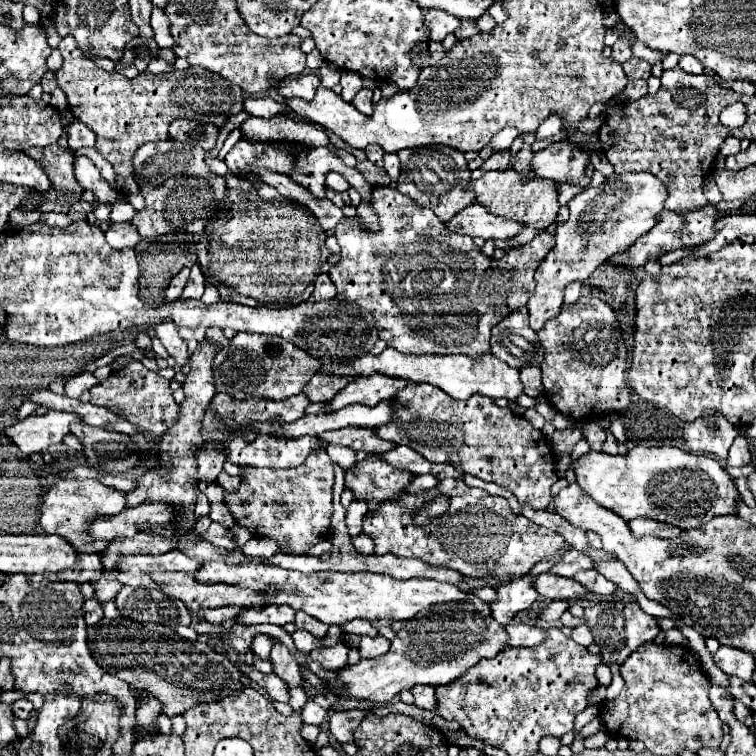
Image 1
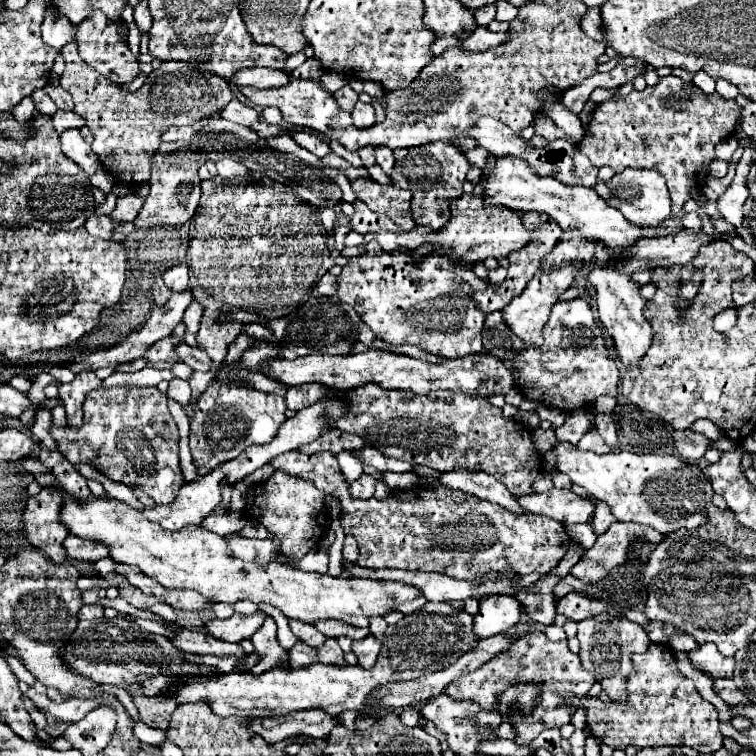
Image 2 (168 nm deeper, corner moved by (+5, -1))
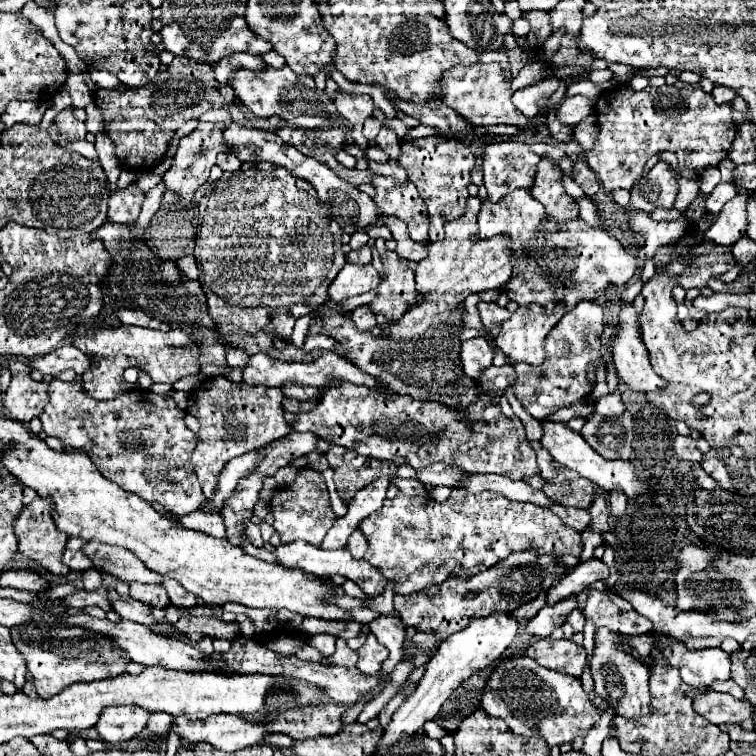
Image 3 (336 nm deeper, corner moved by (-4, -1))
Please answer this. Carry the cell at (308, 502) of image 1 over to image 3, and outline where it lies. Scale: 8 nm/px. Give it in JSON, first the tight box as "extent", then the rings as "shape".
{"extent":[270,469,336,545],"shape":[[[300,469],[294,485],[276,491],[270,501],[270,509],[274,513],[274,529],[280,535],[282,543],[292,543],[296,539],[304,539],[310,545],[320,545],[328,529],[334,525],[336,515],[328,501],[328,491],[324,477],[312,469]]]}

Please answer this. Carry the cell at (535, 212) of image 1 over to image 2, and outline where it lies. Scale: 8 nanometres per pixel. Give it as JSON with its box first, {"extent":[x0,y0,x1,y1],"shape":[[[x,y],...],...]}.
{"extent":[427,193,531,265],"shape":[[[463,193],[461,197],[451,201],[451,219],[449,223],[439,231],[439,237],[429,237],[427,241],[433,243],[439,253],[447,253],[451,257],[457,257],[461,263],[473,265],[475,261],[483,261],[487,257],[501,257],[509,255],[515,249],[521,249],[529,237],[531,231],[523,227],[521,213],[509,207],[501,205],[485,205],[483,193]]]}

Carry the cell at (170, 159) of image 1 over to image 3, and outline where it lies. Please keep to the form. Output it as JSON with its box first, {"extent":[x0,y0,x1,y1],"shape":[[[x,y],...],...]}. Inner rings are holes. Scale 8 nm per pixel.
{"extent":[164,123,230,205],"shape":[[[198,123],[198,127],[192,131],[192,135],[184,137],[180,141],[180,153],[176,155],[176,161],[172,165],[172,169],[164,175],[164,183],[168,189],[176,191],[180,195],[180,205],[188,205],[190,199],[194,197],[194,193],[198,191],[198,187],[208,179],[208,173],[216,161],[218,153],[230,153],[230,147],[224,147],[224,129],[228,129],[228,125],[222,123]],[[196,133],[200,139],[196,139]],[[222,149],[222,151],[220,151]]]}

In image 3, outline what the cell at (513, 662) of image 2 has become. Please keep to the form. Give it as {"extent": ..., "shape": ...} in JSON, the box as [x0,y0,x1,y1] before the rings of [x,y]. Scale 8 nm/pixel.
{"extent":[526,639,586,677],"shape":[[[540,639],[526,651],[528,657],[532,657],[536,663],[548,669],[556,669],[574,677],[580,677],[586,665],[586,651],[582,645],[576,645],[568,639]]]}

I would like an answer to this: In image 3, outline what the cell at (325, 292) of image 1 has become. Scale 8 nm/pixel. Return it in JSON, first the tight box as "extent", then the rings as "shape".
{"extent":[328,263,380,301],"shape":[[[346,263],[342,271],[336,275],[336,279],[332,281],[328,295],[334,301],[344,301],[348,297],[362,295],[370,289],[376,289],[378,283],[380,283],[380,275],[372,265]]]}

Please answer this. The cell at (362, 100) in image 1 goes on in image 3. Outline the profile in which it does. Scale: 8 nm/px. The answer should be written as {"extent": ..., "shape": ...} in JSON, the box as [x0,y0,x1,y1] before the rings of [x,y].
{"extent":[364,117,382,141],"shape":[[[376,117],[366,119],[366,121],[364,121],[364,137],[366,137],[368,141],[374,141],[376,135],[378,135],[378,131],[380,131],[380,125],[382,125],[382,123],[380,123]]]}

